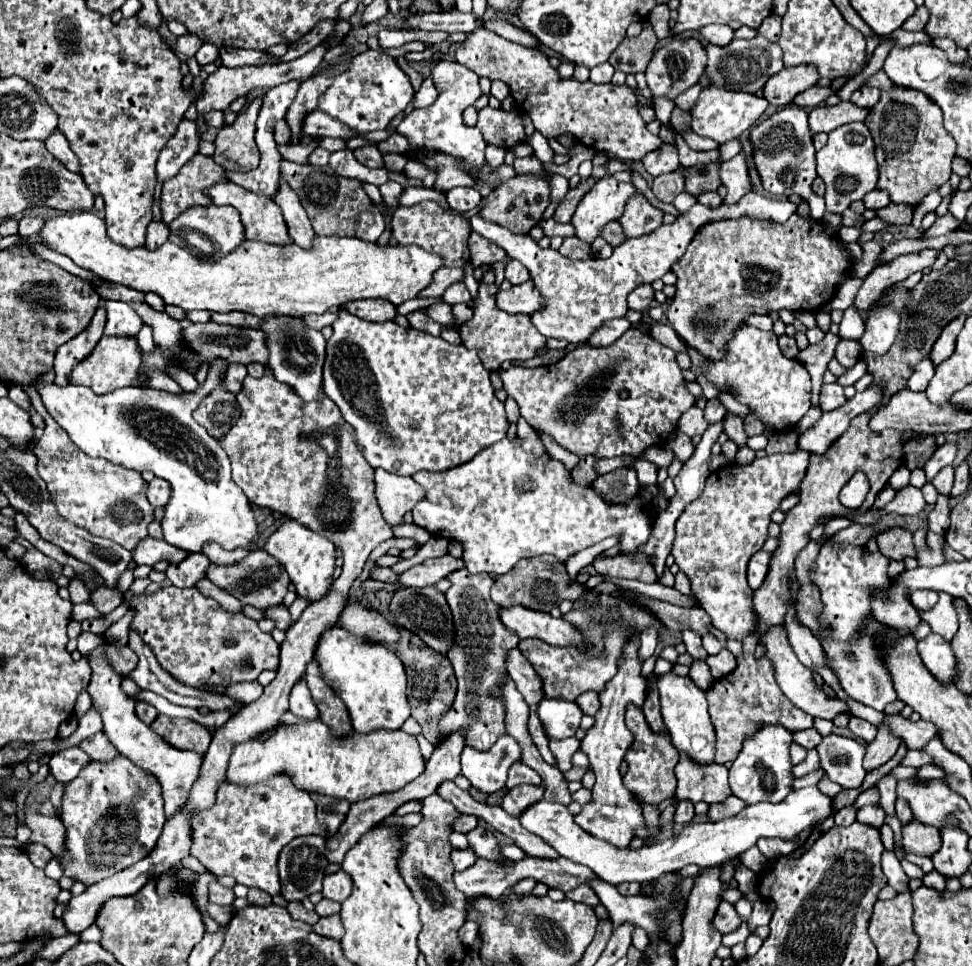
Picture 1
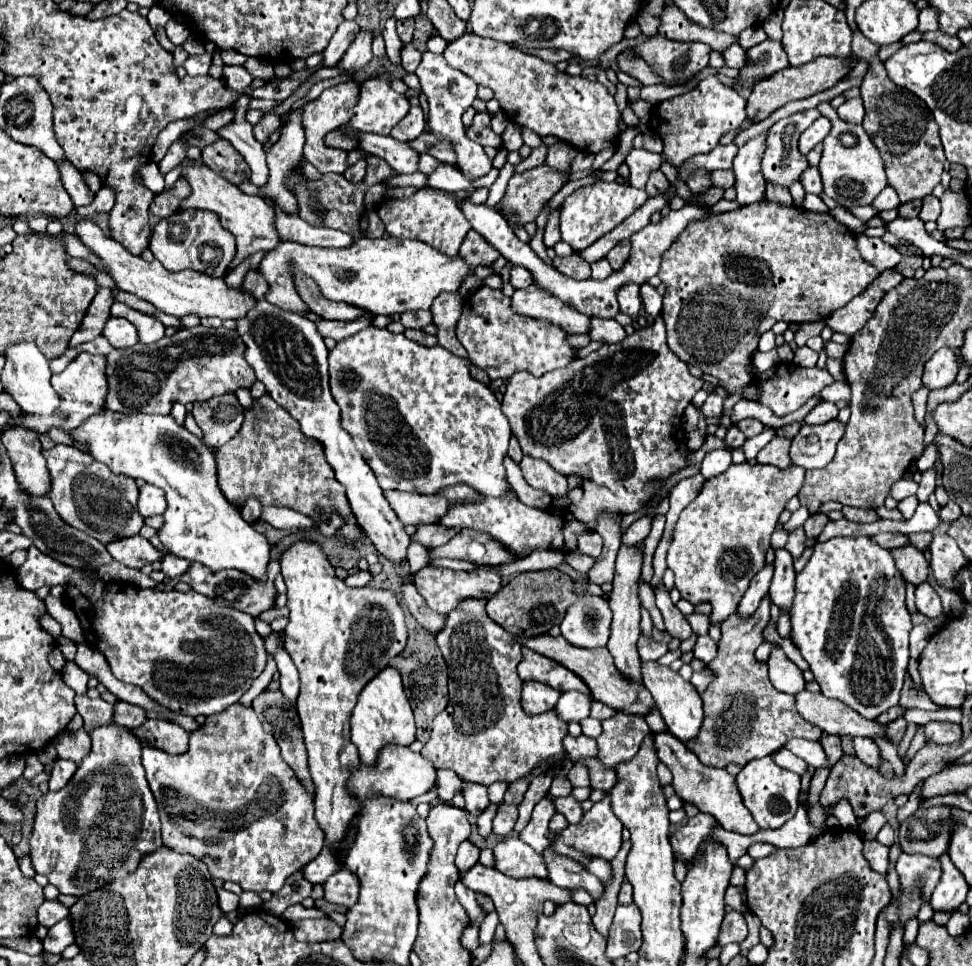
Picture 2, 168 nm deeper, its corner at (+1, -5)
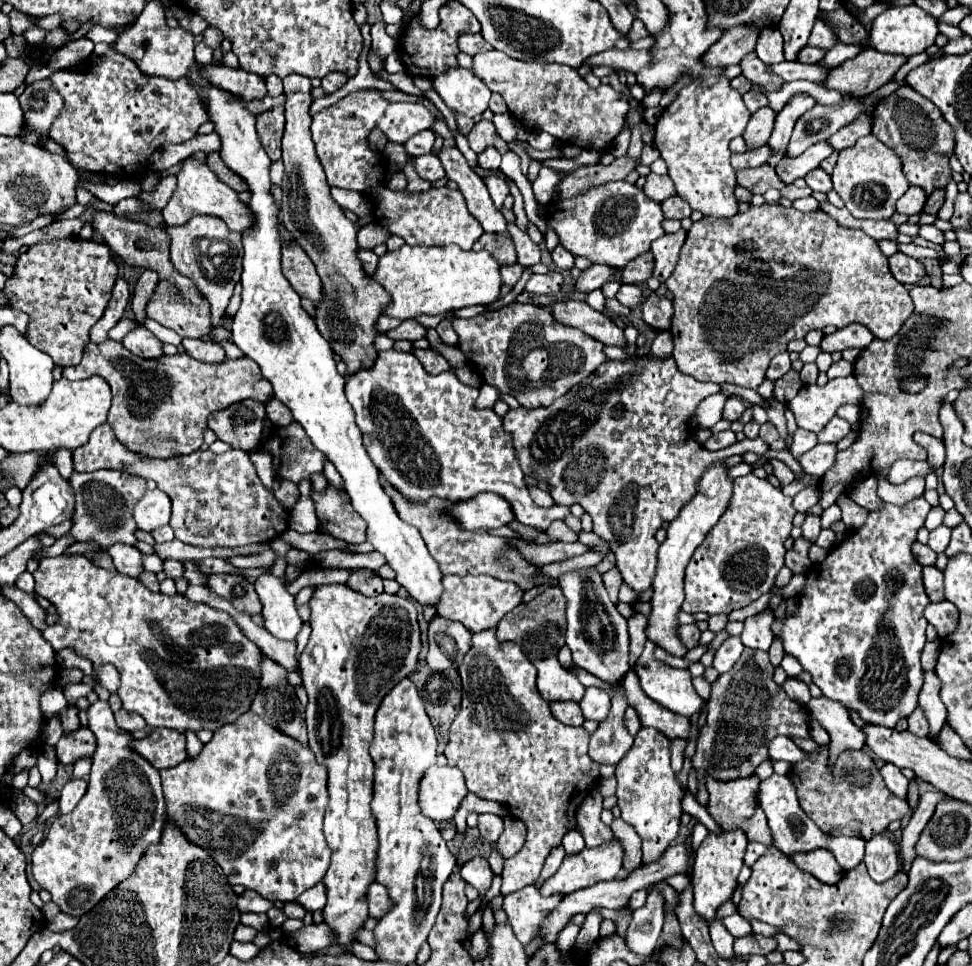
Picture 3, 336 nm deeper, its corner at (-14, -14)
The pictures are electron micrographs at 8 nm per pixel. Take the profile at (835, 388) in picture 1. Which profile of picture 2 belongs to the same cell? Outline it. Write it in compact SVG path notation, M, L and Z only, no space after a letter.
M818 402L818 404L812 408L812 412L804 418L804 424L810 424L810 426L814 426L814 424L824 424L824 422L834 420L836 416L838 416L838 408L836 408L834 402Z

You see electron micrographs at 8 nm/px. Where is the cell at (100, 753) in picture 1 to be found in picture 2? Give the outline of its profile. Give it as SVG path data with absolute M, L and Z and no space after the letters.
M84 728L76 730L76 732L70 732L70 730L64 730L60 732L54 740L52 740L56 752L58 752L58 758L64 758L64 760L72 760L72 762L80 762L88 750L90 750L90 738L86 734Z

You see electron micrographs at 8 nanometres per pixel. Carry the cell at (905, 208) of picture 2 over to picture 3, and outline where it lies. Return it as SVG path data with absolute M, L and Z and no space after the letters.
M935 191L935 193L927 199L923 211L925 211L925 213L931 213L931 215L937 215L939 209L941 209L941 205L943 205L943 201L945 201L945 191Z

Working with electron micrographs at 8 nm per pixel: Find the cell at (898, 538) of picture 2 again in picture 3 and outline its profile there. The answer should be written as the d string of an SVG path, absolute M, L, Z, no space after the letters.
M915 541L915 545L911 547L911 551L915 553L915 557L917 557L917 561L921 563L921 565L933 565L935 563L935 553L927 547L927 545L923 545L923 543L919 543L919 541Z

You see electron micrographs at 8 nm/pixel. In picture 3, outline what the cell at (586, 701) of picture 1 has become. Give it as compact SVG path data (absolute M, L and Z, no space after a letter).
M627 707L627 711L625 711L625 727L627 727L627 731L629 731L631 735L639 733L639 729L641 729L639 717L637 717L635 709L631 709L631 707Z

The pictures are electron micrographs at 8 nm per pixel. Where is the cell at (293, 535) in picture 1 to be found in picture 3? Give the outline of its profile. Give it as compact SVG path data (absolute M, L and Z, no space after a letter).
M341 583L317 585L309 601L311 609L311 637L305 651L299 655L303 685L309 695L307 703L307 729L309 747L315 753L319 765L327 767L329 775L329 805L325 811L323 833L327 845L331 847L331 867L323 879L327 887L327 905L323 907L325 923L335 929L337 943L355 941L357 929L363 927L367 919L365 893L369 883L375 879L375 857L377 857L377 829L371 815L373 799L373 759L369 755L369 745L373 741L373 717L381 699L405 679L417 665L421 651L421 631L417 623L417 609L409 599L399 595L381 593L377 597L367 597Z

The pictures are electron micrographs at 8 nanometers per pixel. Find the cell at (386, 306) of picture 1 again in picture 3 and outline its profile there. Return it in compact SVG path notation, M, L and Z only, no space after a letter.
M285 245L283 247L283 259L281 259L283 275L287 275L287 281L301 297L311 299L315 305L323 301L323 283L315 271L315 265L311 263L309 255L299 245Z

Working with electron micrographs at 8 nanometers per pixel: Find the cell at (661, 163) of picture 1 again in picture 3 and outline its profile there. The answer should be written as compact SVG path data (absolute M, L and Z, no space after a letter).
M673 195L673 197L665 199L661 203L661 209L663 209L663 215L667 219L683 219L683 217L689 217L691 215L689 203L685 203L683 199L679 199L679 195Z

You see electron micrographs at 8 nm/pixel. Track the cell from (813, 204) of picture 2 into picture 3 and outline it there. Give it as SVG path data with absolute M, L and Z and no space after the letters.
M805 197L805 199L793 201L793 207L803 213L813 213L813 211L819 211L819 201L815 197Z

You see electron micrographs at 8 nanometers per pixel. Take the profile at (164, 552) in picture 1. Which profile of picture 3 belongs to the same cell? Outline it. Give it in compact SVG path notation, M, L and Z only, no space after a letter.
M117 543L117 545L109 547L107 553L111 555L113 565L117 567L119 573L123 573L127 577L139 577L143 573L143 557L145 555L137 547Z

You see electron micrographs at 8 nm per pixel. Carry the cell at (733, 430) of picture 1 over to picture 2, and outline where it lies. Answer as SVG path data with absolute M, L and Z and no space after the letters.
M754 202L748 206L740 206L738 210L730 210L730 212L722 212L722 214L714 214L714 216L706 216L704 220L694 220L690 222L684 232L674 240L674 244L662 254L662 266L658 270L658 278L666 284L666 294L664 294L664 306L662 306L662 318L666 324L666 334L668 334L668 348L686 364L690 366L698 366L704 374L712 374L716 376L724 388L730 392L730 396L724 400L724 414L722 414L722 426L732 426L730 422L730 412L732 406L742 400L742 388L752 380L750 370L750 358L756 352L758 346L758 338L760 334L764 334L766 330L770 330L776 322L820 322L826 320L834 310L842 308L844 304L848 304L852 298L856 298L858 294L862 294L876 278L880 276L880 272L862 260L858 248L856 248L856 236L854 232L850 232L844 224L840 224L838 220L834 220L830 214L816 214L816 212L808 212L804 208L796 208L796 206L782 206L776 202Z

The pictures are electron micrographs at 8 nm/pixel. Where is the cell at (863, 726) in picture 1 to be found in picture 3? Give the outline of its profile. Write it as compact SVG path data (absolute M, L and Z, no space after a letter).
M885 763L885 765L881 767L881 775L883 775L887 787L889 787L897 797L907 797L909 779L901 773L899 767L895 767L893 763Z

